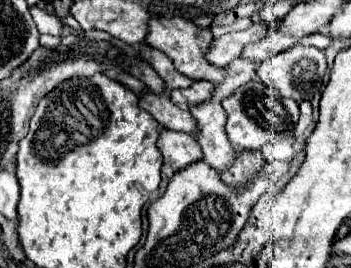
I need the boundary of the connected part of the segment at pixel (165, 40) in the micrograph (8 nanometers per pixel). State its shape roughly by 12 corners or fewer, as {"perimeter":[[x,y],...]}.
{"perimeter":[[152,16],[144,42],[192,80],[218,84],[206,64],[212,32],[180,16]]}

